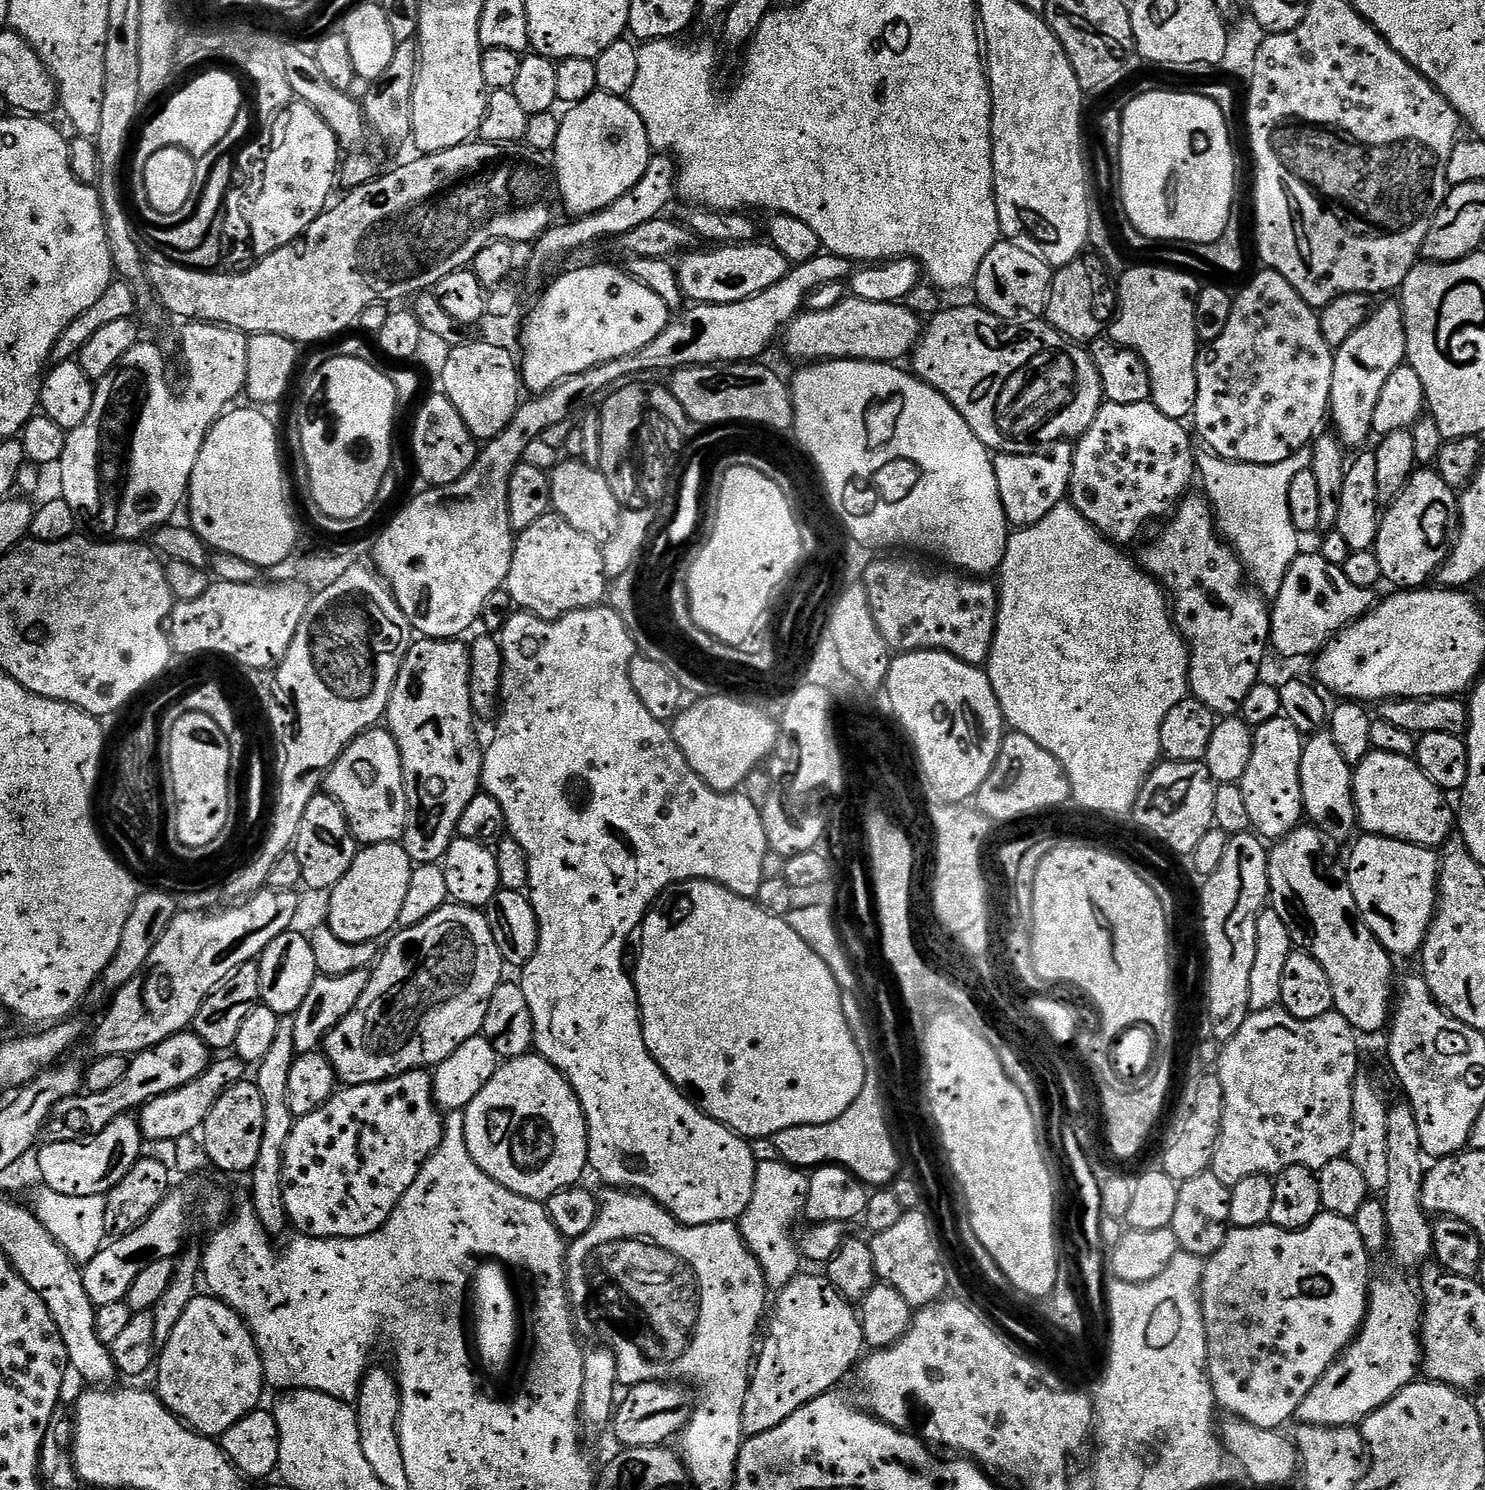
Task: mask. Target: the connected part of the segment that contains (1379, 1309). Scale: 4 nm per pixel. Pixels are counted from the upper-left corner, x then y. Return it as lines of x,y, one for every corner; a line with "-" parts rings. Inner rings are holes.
1376,1280
1370,1284
1368,1310
1364,1314
1364,1323
1356,1333
1356,1339
1341,1352
1335,1364
1329,1366
1326,1374
1318,1378
1314,1390
1302,1398
1295,1419
1300,1424
1322,1426
1323,1428
1347,1428
1359,1425
1371,1412
1390,1402
1399,1392
1413,1383
1418,1376
1418,1367
1422,1362
1420,1347
1420,1322
1422,1319
1422,1302
1418,1292
1404,1280

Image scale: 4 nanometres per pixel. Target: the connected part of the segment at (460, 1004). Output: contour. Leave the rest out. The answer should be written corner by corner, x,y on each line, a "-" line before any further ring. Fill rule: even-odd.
449,902
430,914
426,922
418,922
413,928
400,928
388,942
388,949
379,953
371,969
358,1006
328,1032
322,1045
337,1077
348,1086
382,1082
413,1070
432,1070
448,1060
467,1039
483,1033
490,994
505,979
506,958
494,942
487,915
478,908

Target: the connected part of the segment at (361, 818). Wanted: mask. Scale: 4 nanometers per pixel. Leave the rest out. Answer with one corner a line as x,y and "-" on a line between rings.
373,726
361,736
356,736
346,750
328,769
323,782
327,795
333,796
342,806
348,819
350,830
354,834
357,845
395,844
403,841
408,817
408,799
404,789
404,771
400,747
394,742
391,732
384,726

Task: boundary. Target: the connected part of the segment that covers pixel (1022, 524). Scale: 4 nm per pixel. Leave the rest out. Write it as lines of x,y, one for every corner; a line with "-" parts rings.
1061,442
1047,450
1041,450
1035,456
999,453
993,459
994,474
998,478
998,494
1002,498
1004,513
1009,525
1019,530
1042,522
1054,506
1065,503
1072,487
1072,454
1071,443

